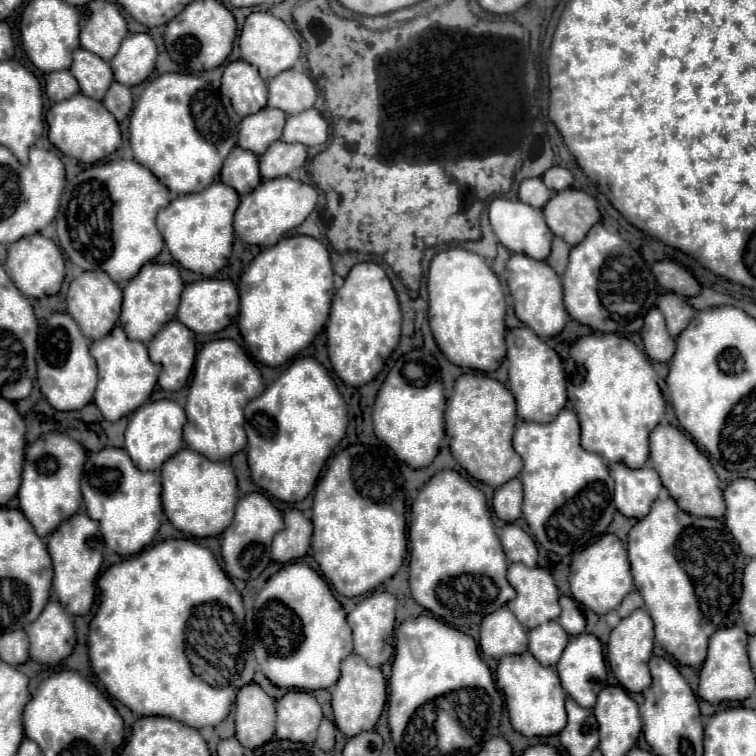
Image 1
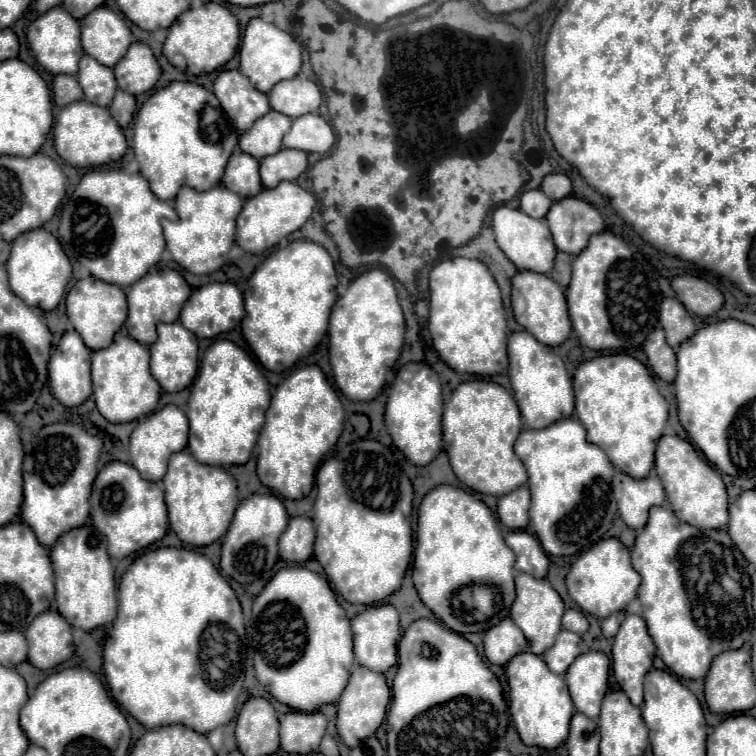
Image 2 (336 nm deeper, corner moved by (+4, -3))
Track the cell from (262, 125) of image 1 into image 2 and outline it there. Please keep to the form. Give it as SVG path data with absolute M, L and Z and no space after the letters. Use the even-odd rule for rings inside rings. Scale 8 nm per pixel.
M270 111L260 117L246 133L240 135L240 149L256 159L274 155L282 149L282 137L292 127L292 119L280 115L278 111Z

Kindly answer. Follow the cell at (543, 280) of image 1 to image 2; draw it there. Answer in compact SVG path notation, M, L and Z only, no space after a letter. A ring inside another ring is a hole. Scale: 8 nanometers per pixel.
M520 271L512 279L512 309L514 309L516 321L544 345L550 345L550 347L562 345L572 331L564 291L548 275L540 275L534 271Z

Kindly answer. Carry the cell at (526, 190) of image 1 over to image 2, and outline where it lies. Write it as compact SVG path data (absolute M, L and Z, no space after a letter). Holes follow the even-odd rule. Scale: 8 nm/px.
M540 189L526 191L520 197L520 209L534 219L542 219L548 213L548 207L552 207L552 199L548 199Z

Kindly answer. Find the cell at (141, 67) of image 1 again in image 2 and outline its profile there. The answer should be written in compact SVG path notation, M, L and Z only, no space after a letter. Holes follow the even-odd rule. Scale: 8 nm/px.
M132 43L126 57L122 57L114 67L114 75L122 91L140 95L158 83L162 69L146 43Z

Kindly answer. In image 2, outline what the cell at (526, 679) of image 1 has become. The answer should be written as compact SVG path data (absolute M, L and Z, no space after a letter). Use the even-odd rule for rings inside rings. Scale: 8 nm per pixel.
M526 651L510 659L506 665L506 679L510 689L510 715L520 739L526 745L542 749L560 747L568 737L568 723L574 715L574 705L564 675L552 673L540 655Z

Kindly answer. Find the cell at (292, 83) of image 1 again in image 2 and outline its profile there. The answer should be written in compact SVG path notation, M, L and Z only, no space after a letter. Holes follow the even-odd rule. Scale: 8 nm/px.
M294 77L276 83L274 89L268 93L268 99L274 111L280 111L296 119L306 113L316 113L322 103L322 93L314 81L304 77Z

